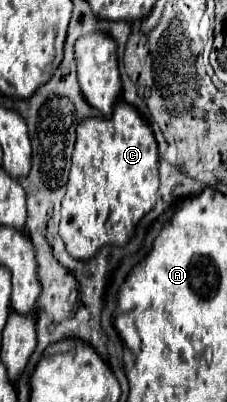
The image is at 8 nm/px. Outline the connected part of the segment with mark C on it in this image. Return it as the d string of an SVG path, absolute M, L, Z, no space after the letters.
M125 100L115 104L111 118L89 118L77 126L77 142L73 150L73 164L67 180L67 192L61 208L59 236L67 252L75 260L93 258L107 244L125 244L133 236L135 224L155 206L159 174L157 140L145 118Z

